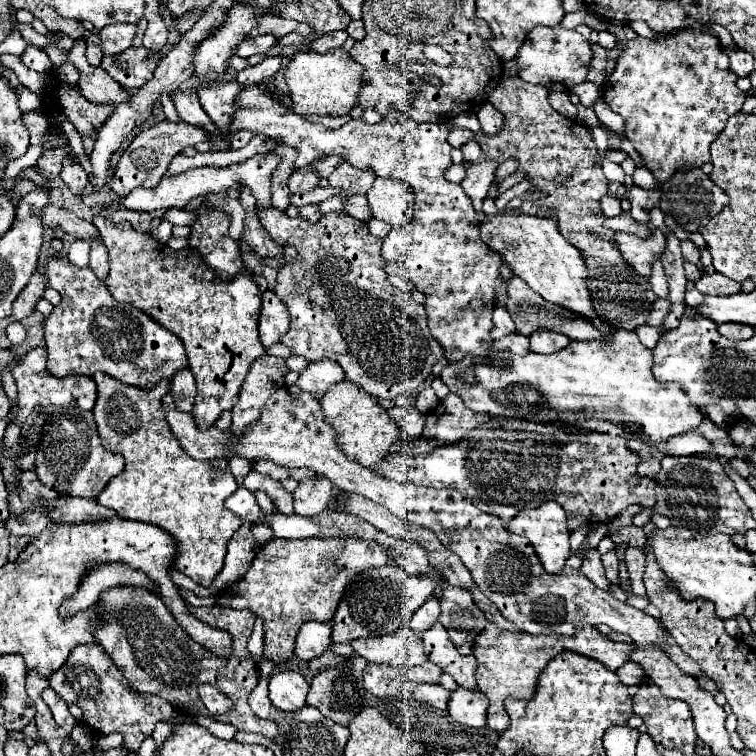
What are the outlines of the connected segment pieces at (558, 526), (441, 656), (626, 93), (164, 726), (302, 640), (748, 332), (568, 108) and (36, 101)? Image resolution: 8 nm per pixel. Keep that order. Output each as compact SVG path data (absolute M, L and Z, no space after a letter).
M547 501L537 509L527 509L527 511L519 513L519 515L515 515L507 523L507 529L517 533L517 535L527 537L529 543L533 543L533 547L535 547L535 551L537 551L543 567L545 567L545 571L561 573L561 569L565 565L565 559L571 555L571 549L569 549L569 529L567 529L565 511L557 501Z
M437 621L431 629L421 633L421 639L425 643L425 653L429 661L439 665L445 673L449 673L461 687L467 689L477 689L475 687L475 669L477 669L477 659L473 655L459 655L455 645L449 639L449 633Z
M683 29L659 43L633 41L617 57L617 65L603 87L603 101L611 111L625 119L625 137L633 143L635 151L643 157L645 167L651 169L657 181L665 183L677 169L701 167L709 161L709 145L725 129L727 119L741 111L745 103L745 93L735 85L735 81L737 77L729 71L729 59L725 59L725 53L721 51L719 39L713 33Z
M161 721L161 723L157 723L155 725L155 731L153 731L153 737L155 737L155 741L157 741L157 755L159 755L159 747L161 747L161 743L163 743L163 739L171 733L171 729L173 729L173 725L171 723L167 723L167 721Z
M305 623L297 635L295 655L303 661L319 657L331 645L331 623Z
M721 323L719 333L729 339L751 339L755 335L755 329L751 325L741 323Z
M551 93L551 107L555 111L561 111L565 117L571 117L571 119L577 117L577 105L571 101L567 93Z
M19 87L17 93L19 93L19 107L21 107L23 113L35 111L35 109L43 106L42 98L39 95L35 95L33 91L29 91L27 87Z

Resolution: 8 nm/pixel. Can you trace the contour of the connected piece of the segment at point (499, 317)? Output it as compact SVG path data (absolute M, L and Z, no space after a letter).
M497 307L497 309L495 309L495 313L493 313L493 323L495 323L495 327L493 327L493 339L501 339L501 337L505 337L505 335L509 335L509 333L515 331L515 323L513 323L513 319L507 315L505 307Z

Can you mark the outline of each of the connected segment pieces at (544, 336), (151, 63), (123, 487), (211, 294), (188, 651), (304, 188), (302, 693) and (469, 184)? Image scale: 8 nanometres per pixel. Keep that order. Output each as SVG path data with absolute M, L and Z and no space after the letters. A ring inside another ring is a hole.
M535 331L531 335L531 349L537 353L551 354L559 351L561 347L567 347L571 341L565 335L553 333L553 331Z
M93 33L91 37L87 37L87 59L91 65L101 65L117 83L131 89L145 85L153 77L153 71L159 63L159 53L145 51L145 47L129 47L115 57L103 55L103 51L99 49L99 35Z
M101 373L93 375L93 381L97 383L93 415L99 437L105 449L125 457L125 469L109 479L97 501L115 509L123 519L151 523L171 533L179 543L175 567L195 583L209 587L223 569L227 541L241 525L237 515L223 505L237 489L237 481L229 471L227 461L197 461L179 445L161 405L161 399L169 393L167 379L153 389L123 385Z
M97 215L93 217L93 225L97 227L97 231L101 231L103 243L109 249L111 271L105 283L111 295L117 301L127 301L139 307L141 311L147 311L147 315L163 323L163 327L167 327L183 341L189 359L189 369L193 371L197 383L193 417L199 429L211 427L225 409L231 409L235 405L239 389L243 385L243 379L251 363L265 353L265 347L261 345L257 335L257 311L261 309L261 297L257 285L253 285L253 279L249 279L249 275L239 275L229 283L221 283L221 279L217 279L213 269L209 269L193 249L185 249L181 253L171 251L167 245L155 241L149 233L135 231L127 221L113 225L105 217Z
M111 587L101 593L101 609L105 613L105 623L97 629L99 645L115 661L119 671L129 681L131 689L137 693L157 695L177 707L183 715L209 715L221 723L229 723L239 731L259 733L263 737L275 739L277 725L267 719L259 719L247 705L247 697L259 683L257 665L251 661L247 651L247 639L253 631L255 615L247 609L225 609L225 607L191 607L203 623L225 629L233 637L233 655L229 659L217 659L209 655L199 643L195 643L173 619L171 611L145 587ZM209 683L219 689L227 699L231 699L231 711L223 715L211 715L199 699L197 687Z
M311 167L305 169L295 169L289 177L289 191L291 193L307 193L319 185L319 177Z
M281 671L269 679L269 699L281 711L297 711L305 705L309 683L301 673Z
M481 159L477 163L473 163L469 169L467 169L467 175L465 179L461 181L461 187L463 191L471 197L473 201L473 207L475 211L481 213L481 205L483 205L483 199L489 191L489 185L493 183L493 175L495 175L495 169L497 169L499 161L495 159Z

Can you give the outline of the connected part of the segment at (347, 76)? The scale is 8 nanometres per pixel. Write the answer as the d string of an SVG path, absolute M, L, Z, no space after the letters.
M335 49L331 53L313 53L301 51L295 53L285 73L287 87L291 91L291 111L299 115L347 115L353 105L357 105L357 97L363 85L363 67L357 65L343 49Z

